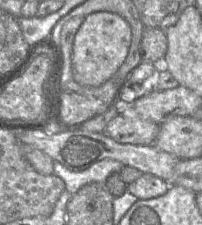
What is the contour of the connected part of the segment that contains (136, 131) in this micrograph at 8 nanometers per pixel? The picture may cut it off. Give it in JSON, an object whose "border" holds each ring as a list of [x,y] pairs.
{"border":[[[120,112],[108,122],[103,133],[119,143],[153,145],[159,130],[160,124]]]}

